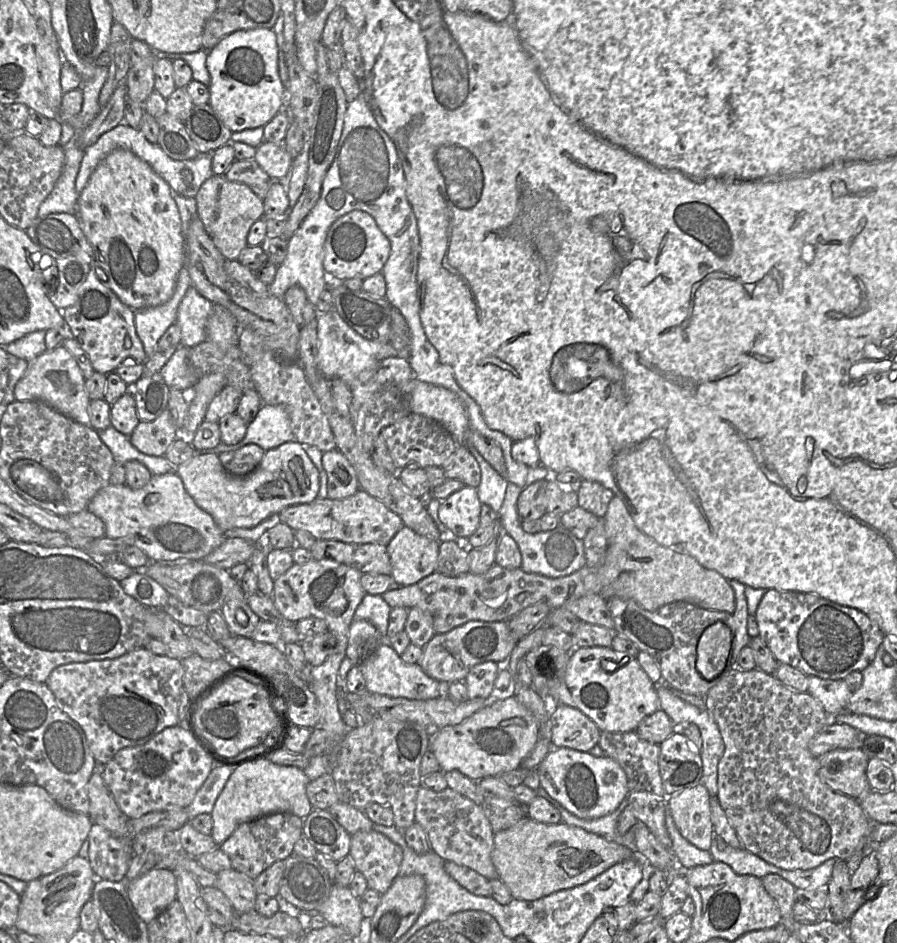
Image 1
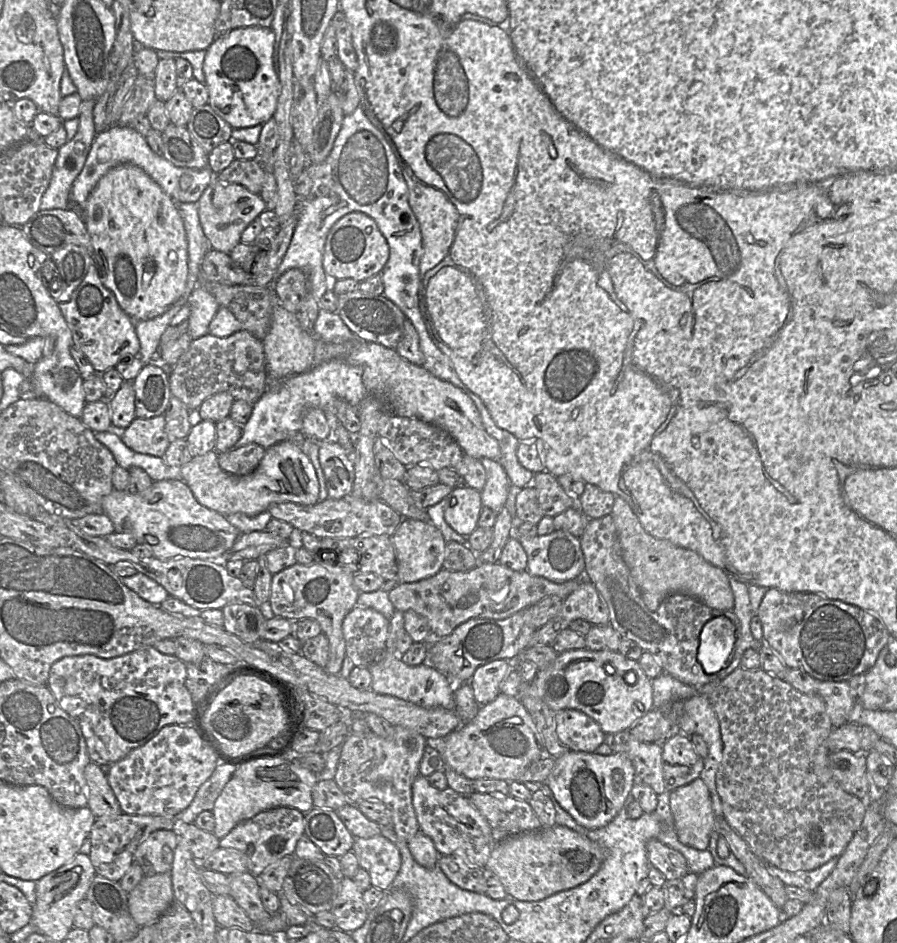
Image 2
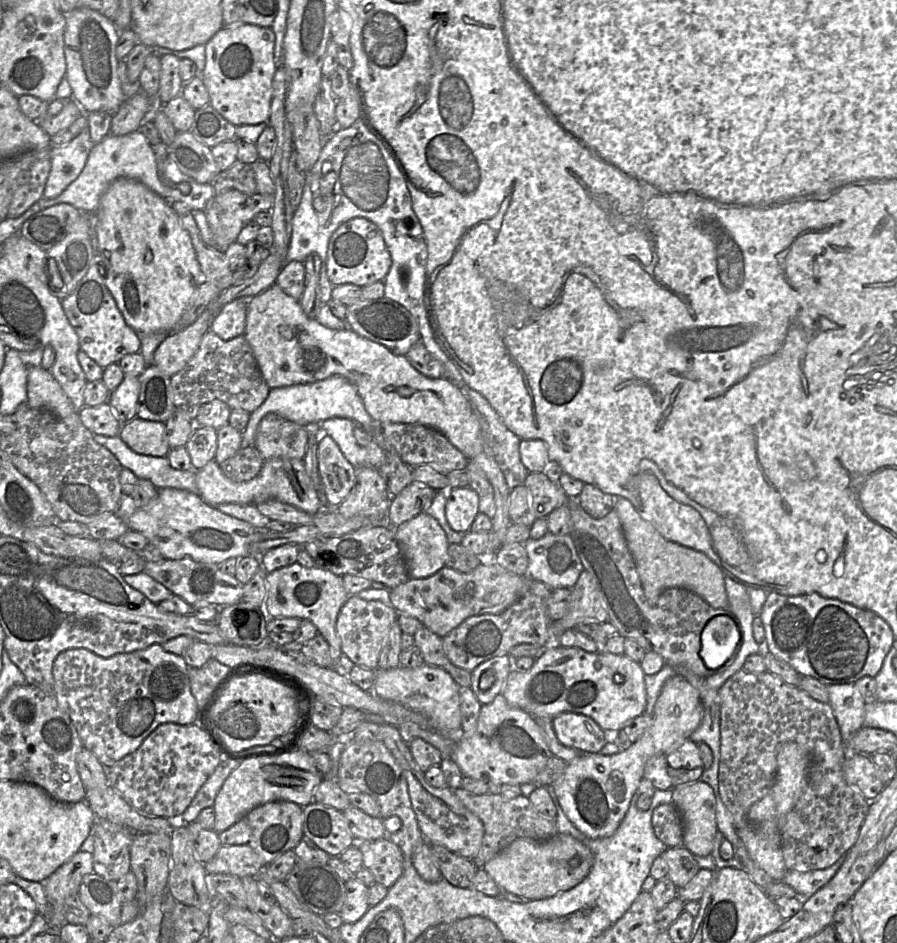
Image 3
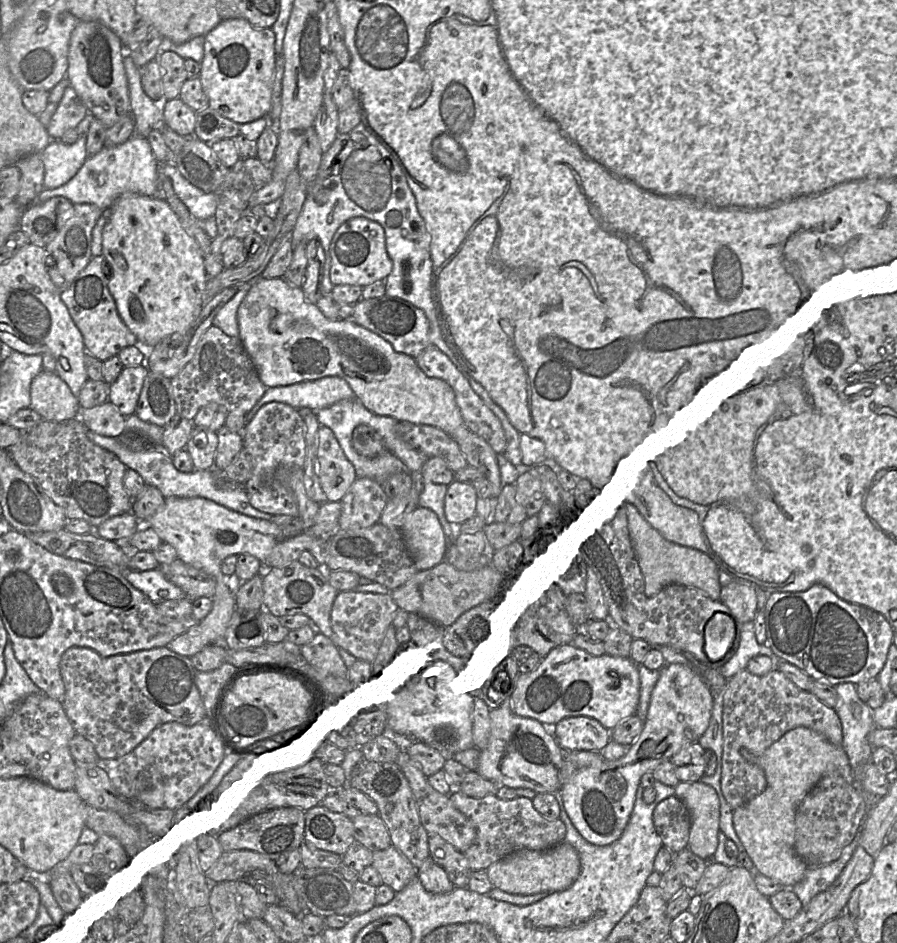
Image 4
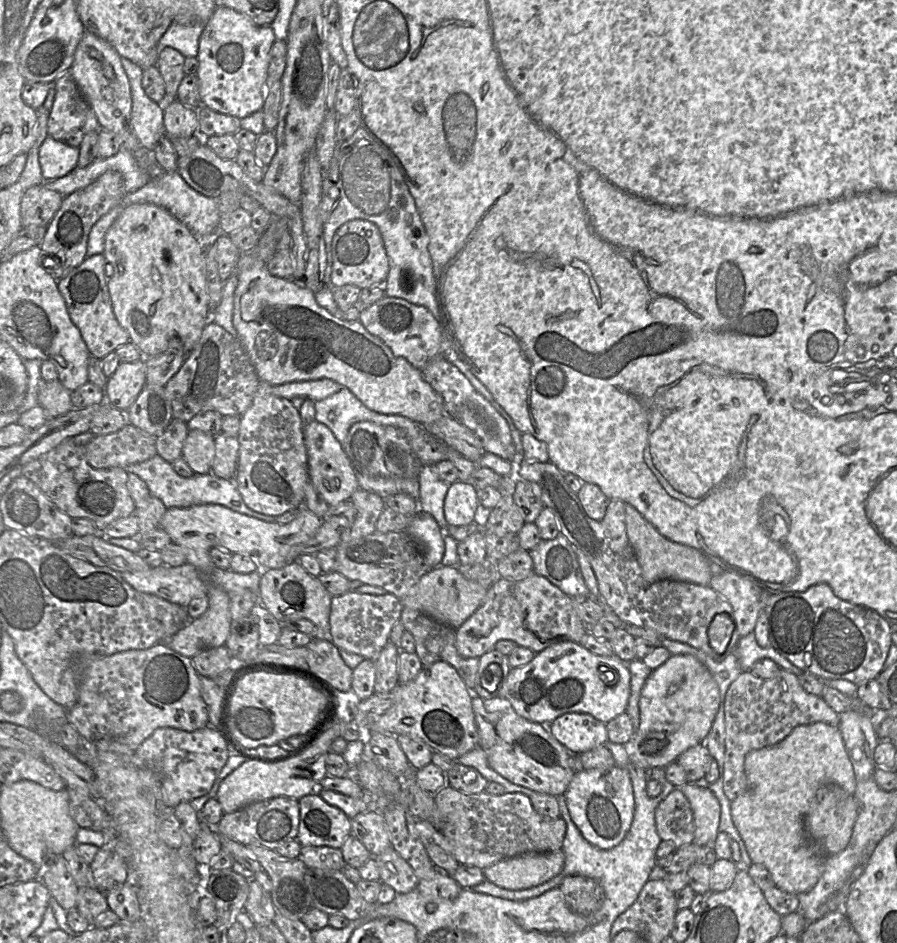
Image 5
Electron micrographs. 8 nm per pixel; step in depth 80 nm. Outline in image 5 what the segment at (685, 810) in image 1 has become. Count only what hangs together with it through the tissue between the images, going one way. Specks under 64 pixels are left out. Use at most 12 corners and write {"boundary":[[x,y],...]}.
{"boundary":[[676,787],[693,811],[692,843],[714,848],[719,801],[708,788]]}

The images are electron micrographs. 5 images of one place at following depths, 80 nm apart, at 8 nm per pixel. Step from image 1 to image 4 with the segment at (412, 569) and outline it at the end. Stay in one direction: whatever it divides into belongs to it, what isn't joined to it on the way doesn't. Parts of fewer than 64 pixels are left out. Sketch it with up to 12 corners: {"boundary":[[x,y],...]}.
{"boundary":[[417,507],[400,532],[418,571],[445,560],[438,516]]}

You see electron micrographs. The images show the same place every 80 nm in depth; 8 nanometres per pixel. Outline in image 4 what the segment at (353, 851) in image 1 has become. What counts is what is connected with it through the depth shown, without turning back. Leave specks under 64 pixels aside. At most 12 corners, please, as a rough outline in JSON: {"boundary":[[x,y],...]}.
{"boundary":[[393,845],[372,854],[381,882],[394,892],[416,868]]}

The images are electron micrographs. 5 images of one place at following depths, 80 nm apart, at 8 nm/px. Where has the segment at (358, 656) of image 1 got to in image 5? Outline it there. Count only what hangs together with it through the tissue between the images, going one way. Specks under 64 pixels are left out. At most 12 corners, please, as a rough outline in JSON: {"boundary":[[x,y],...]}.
{"boundary":[[392,593],[334,596],[333,643],[376,661],[400,619]]}

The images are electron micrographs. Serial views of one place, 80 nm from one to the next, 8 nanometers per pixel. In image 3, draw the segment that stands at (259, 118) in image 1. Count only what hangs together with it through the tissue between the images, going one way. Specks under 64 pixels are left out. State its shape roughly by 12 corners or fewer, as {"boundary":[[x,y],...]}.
{"boundary":[[222,27],[205,45],[209,105],[268,123],[271,27]]}

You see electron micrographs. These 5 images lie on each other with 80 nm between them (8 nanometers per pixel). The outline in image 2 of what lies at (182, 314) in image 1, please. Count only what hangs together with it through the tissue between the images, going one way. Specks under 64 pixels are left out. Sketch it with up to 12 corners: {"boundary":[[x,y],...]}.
{"boundary":[[201,286],[193,289],[187,333],[194,340],[209,333],[220,305]]}

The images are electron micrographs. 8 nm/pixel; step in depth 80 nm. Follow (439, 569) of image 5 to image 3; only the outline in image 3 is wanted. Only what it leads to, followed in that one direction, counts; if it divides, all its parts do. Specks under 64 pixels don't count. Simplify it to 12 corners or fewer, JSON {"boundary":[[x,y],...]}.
{"boundary":[[489,558],[390,590],[398,614],[444,637],[503,612],[533,580]]}

